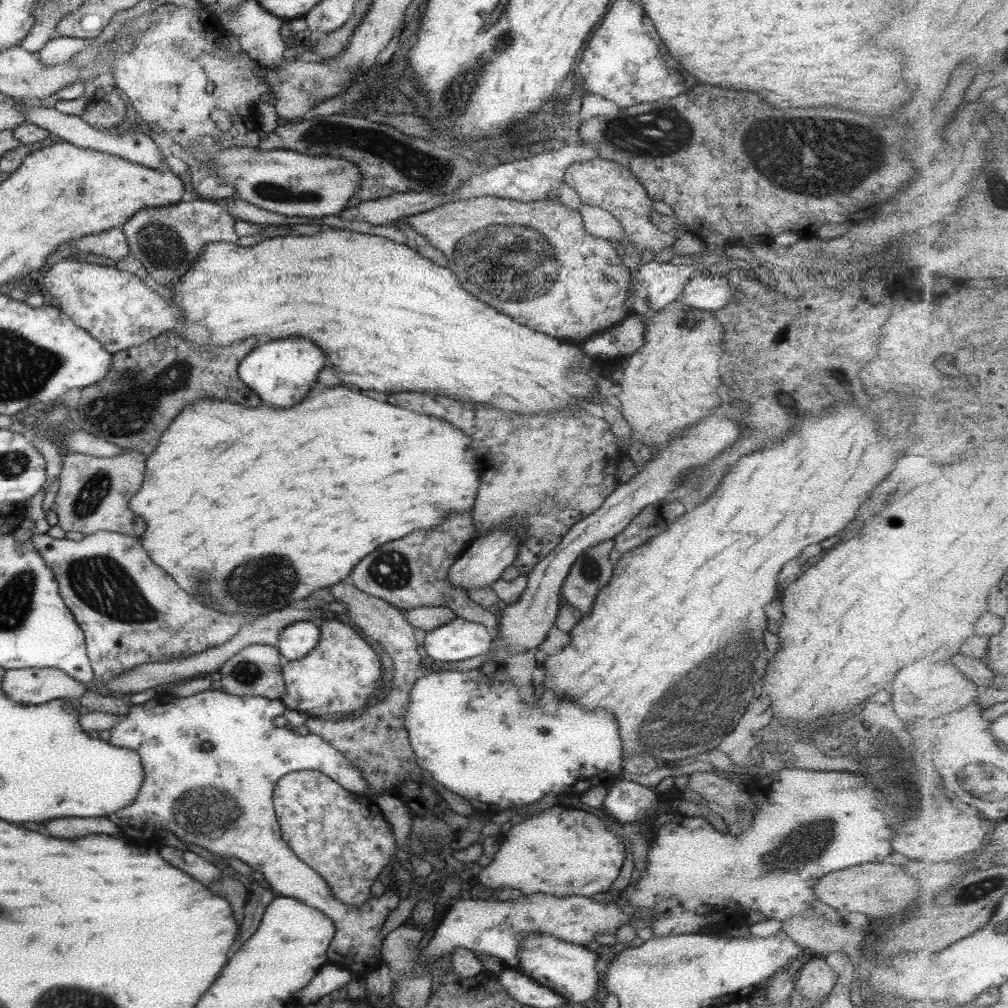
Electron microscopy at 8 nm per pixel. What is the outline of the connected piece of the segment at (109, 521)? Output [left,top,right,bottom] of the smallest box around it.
[51,449,146,538]

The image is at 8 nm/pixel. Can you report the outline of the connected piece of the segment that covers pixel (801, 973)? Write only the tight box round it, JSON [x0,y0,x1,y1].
[794,957,837,1000]

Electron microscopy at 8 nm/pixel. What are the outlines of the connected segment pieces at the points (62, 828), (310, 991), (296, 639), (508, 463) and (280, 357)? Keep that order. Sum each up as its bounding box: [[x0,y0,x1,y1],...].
[[43,818,122,838],[295,964,351,1006],[275,621,319,661],[387,392,623,576],[237,338,325,408]]

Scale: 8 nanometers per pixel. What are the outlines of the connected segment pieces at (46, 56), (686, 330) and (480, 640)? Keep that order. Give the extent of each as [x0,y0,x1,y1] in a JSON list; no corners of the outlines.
[[36,36,92,67],[616,300,726,451],[423,618,492,663]]

